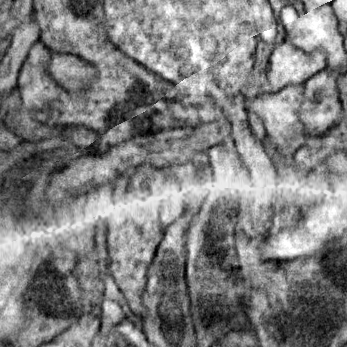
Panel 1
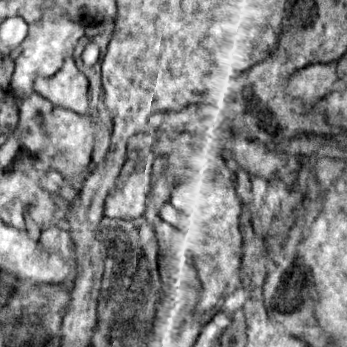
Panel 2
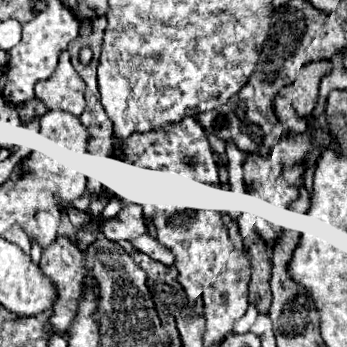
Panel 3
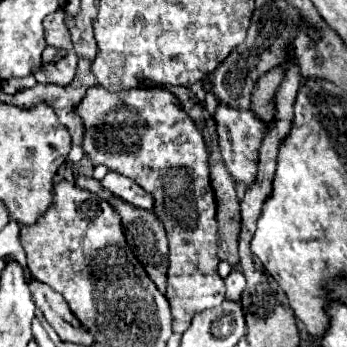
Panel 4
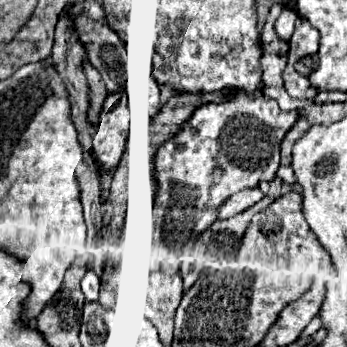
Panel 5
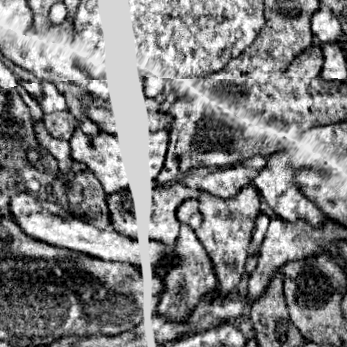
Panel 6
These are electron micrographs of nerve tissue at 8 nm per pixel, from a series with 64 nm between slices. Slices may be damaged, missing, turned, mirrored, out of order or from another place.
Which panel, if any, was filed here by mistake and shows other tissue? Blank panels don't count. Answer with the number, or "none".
none

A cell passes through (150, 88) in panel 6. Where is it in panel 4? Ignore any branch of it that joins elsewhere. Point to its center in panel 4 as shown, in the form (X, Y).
(13, 162)

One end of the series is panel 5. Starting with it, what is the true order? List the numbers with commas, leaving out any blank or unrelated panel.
5, 4, 3, 2, 1, 6

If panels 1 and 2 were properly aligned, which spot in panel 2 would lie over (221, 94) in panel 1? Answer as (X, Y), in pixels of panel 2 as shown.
(137, 118)

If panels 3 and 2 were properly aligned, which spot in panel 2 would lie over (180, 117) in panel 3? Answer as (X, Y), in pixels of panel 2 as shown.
(186, 102)

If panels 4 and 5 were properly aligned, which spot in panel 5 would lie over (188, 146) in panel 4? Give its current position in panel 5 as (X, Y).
(175, 159)

